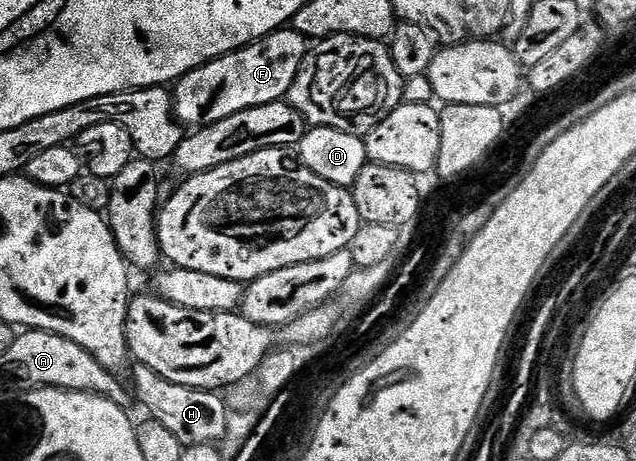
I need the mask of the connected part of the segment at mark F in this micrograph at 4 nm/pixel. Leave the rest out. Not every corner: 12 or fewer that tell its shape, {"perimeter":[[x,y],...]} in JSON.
{"perimeter":[[275,30],[173,86],[187,128],[286,99],[309,49]]}

